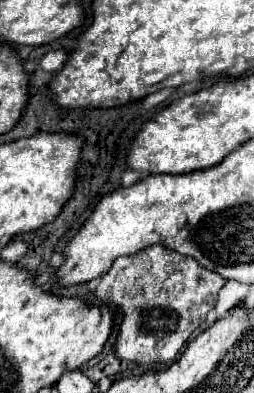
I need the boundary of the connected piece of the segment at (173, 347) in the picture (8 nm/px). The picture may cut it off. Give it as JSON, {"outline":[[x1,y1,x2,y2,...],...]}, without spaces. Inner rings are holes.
{"outline":[[161,244,149,246,133,256,117,258,113,262,113,266,109,268,109,272,105,272,101,276,101,282,93,290,93,296,99,302,117,306,121,316,123,316,121,326,119,326,119,334,117,334,117,340,113,346,115,358,123,364,143,366,145,370,153,370,159,366,163,368,163,366,173,364,181,346,205,322,209,310,213,310,213,306,217,302,217,292,221,290,223,284,225,284,225,280,221,276,217,276,217,272,201,268,193,258,181,256,181,254,169,250]]}

